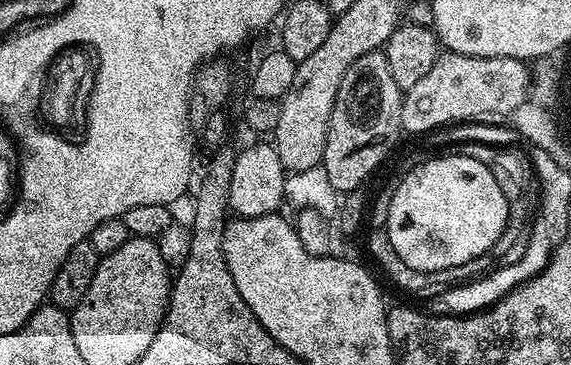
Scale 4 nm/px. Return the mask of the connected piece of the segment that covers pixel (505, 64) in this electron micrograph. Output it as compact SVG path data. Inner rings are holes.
M443 51L436 58L436 62L432 62L432 70L428 70L428 74L424 74L424 78L420 78L420 82L416 82L416 86L412 86L412 90L408 90L402 97L402 131L409 132L430 132L433 128L438 128L441 124L447 126L457 125L459 122L478 122L483 118L494 118L490 116L506 116L509 112L514 112L522 103L527 103L528 93L531 91L531 69L527 67L521 60L513 60L507 56L465 56L459 52Z

